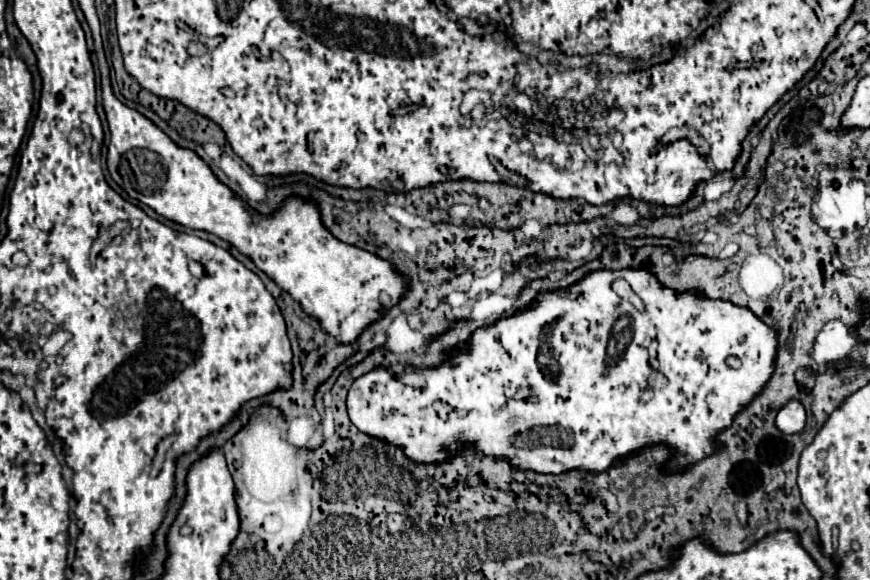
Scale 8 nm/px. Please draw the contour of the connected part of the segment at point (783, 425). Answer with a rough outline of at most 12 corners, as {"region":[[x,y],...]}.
{"region":[[790,400],[778,410],[774,424],[791,435],[805,428],[804,406]]}

